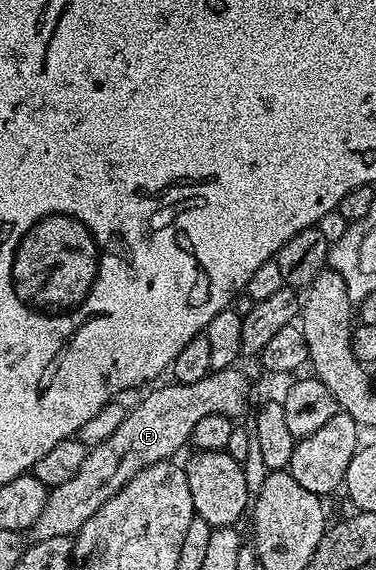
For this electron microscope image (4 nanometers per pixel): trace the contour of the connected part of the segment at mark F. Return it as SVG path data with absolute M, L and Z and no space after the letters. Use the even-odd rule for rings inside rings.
M240 368L214 369L199 383L190 385L158 384L150 388L145 398L134 409L125 414L123 423L115 430L111 439L92 446L83 459L83 467L67 483L59 483L48 490L46 505L42 514L35 519L31 533L36 540L52 537L73 537L81 530L83 523L107 503L143 467L151 467L160 461L176 458L181 448L189 445L191 431L199 419L207 415L240 418L249 401L249 381L240 373Z

